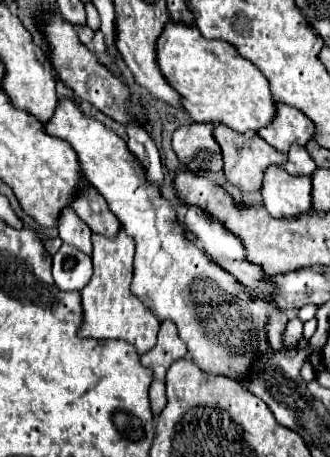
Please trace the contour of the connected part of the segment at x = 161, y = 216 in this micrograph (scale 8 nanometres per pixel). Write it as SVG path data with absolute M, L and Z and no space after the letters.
M71 97L59 99L43 131L65 139L73 147L83 177L105 197L127 235L135 239L131 291L145 301L159 321L175 321L189 357L203 371L223 373L225 377L247 383L247 369L251 369L253 357L269 349L265 335L267 305L243 293L233 275L211 263L209 257L183 235L177 225L175 203L167 201L159 189L147 181L147 175L135 165L135 157L127 153L125 141L97 119L85 115L77 101Z

